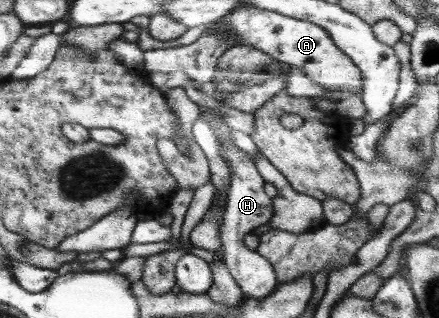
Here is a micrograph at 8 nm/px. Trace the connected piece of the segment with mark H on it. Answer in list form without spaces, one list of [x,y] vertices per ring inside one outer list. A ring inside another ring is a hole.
[[[211,108],[202,110],[203,119],[210,123],[210,128],[216,132],[222,144],[222,154],[229,160],[231,185],[227,190],[227,201],[223,212],[223,221],[220,227],[220,238],[223,248],[223,262],[228,268],[229,274],[238,283],[238,286],[246,294],[246,297],[261,299],[272,294],[279,285],[276,272],[269,260],[263,258],[255,250],[250,250],[244,244],[245,236],[257,226],[266,224],[274,214],[272,199],[265,193],[265,180],[257,171],[254,161],[243,150],[232,144],[230,139],[230,127],[223,118]]]

